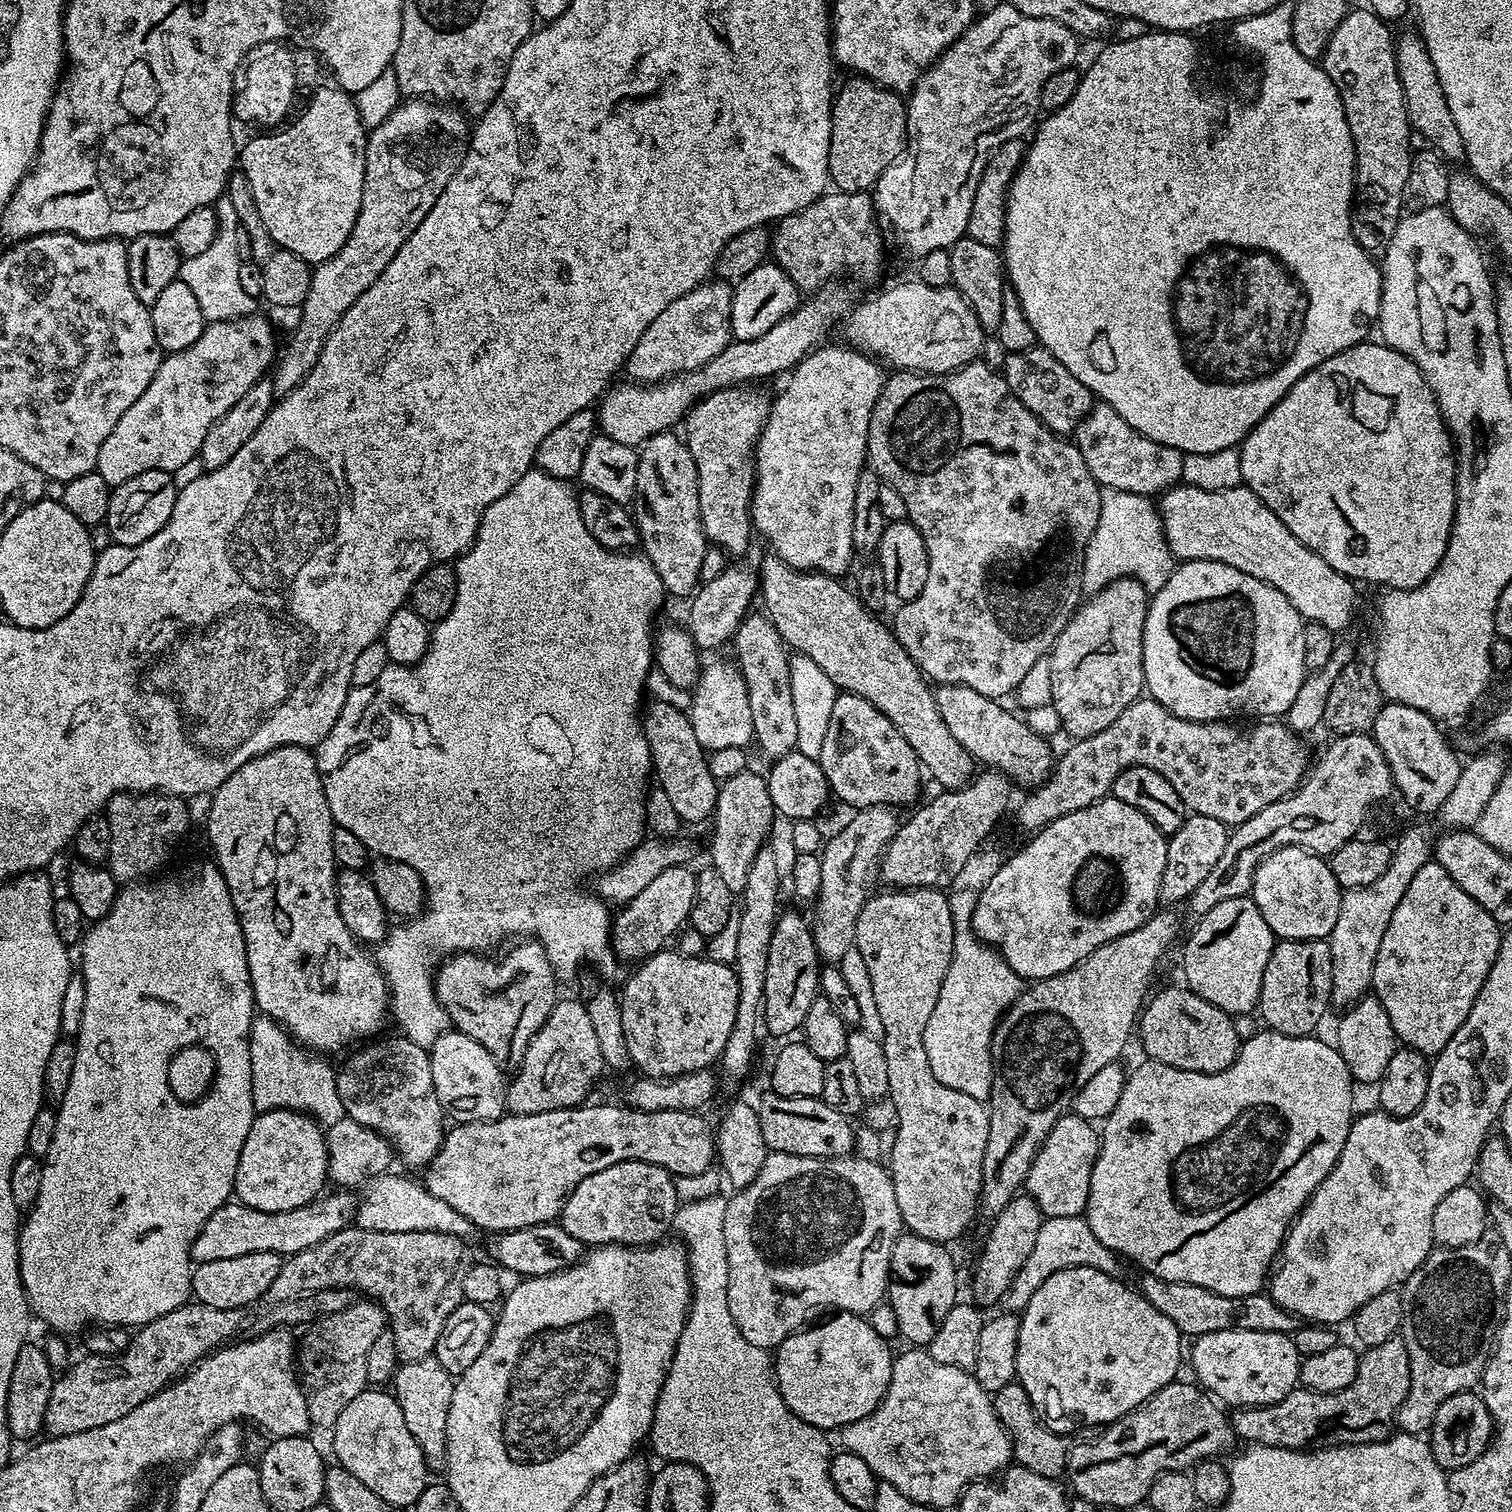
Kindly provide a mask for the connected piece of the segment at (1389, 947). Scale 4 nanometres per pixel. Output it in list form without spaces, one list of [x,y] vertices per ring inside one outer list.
[[[1430,862],[1426,866],[1422,866],[1422,870],[1418,870],[1418,874],[1414,874],[1414,878],[1410,878],[1410,886],[1406,886],[1406,894],[1402,894],[1402,902],[1398,902],[1398,910],[1394,910],[1394,914],[1390,918],[1390,926],[1386,926],[1386,935],[1382,938],[1382,946],[1378,946],[1378,958],[1374,962],[1374,978],[1371,986],[1371,991],[1376,999],[1382,1002],[1382,1006],[1386,1010],[1386,1018],[1390,1018],[1390,1026],[1394,1026],[1397,1041],[1403,1047],[1413,1048],[1424,1056],[1434,1058],[1446,1047],[1450,1038],[1454,1038],[1454,1034],[1458,1034],[1458,1026],[1462,1026],[1462,1022],[1466,1022],[1466,1018],[1470,1014],[1470,1006],[1474,1006],[1474,998],[1478,998],[1478,990],[1482,990],[1482,982],[1486,982],[1486,974],[1490,974],[1490,966],[1494,966],[1494,958],[1498,958],[1501,935],[1502,928],[1496,923],[1496,919],[1490,914],[1486,914],[1486,910],[1482,910],[1482,906],[1478,902],[1474,902],[1474,898],[1470,898],[1470,894],[1466,894],[1466,890],[1462,890],[1462,886],[1458,886],[1454,882],[1454,878],[1450,878],[1450,874],[1446,874],[1442,865]]]

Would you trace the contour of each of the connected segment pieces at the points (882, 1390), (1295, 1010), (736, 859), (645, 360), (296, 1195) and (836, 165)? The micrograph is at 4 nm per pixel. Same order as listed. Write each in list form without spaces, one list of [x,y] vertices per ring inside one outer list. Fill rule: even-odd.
[[[838,1312],[829,1315],[829,1320],[825,1324],[821,1322],[813,1323],[811,1326],[805,1327],[799,1332],[795,1332],[790,1338],[783,1340],[774,1350],[774,1379],[776,1389],[782,1394],[782,1398],[786,1402],[786,1406],[798,1418],[802,1418],[802,1422],[806,1422],[810,1426],[821,1430],[839,1430],[845,1428],[850,1422],[858,1422],[858,1418],[866,1418],[866,1414],[870,1414],[878,1406],[878,1402],[882,1402],[882,1398],[886,1394],[886,1390],[890,1386],[890,1374],[892,1373],[892,1362],[894,1352],[891,1352],[889,1341],[882,1338],[882,1334],[874,1331],[874,1326],[870,1326],[870,1322],[863,1315],[854,1312]]]
[[[1277,939],[1276,944],[1272,948],[1270,954],[1270,962],[1266,962],[1266,974],[1262,974],[1262,990],[1260,991],[1260,1003],[1258,1005],[1258,1013],[1265,1020],[1267,1027],[1278,1034],[1286,1034],[1287,1036],[1310,1036],[1317,1031],[1316,1027],[1324,1020],[1328,1008],[1332,1004],[1332,959],[1330,958],[1330,946],[1327,940],[1282,940]]]
[[[744,769],[719,785],[717,804],[712,815],[714,826],[710,836],[709,861],[734,894],[743,893],[754,858],[765,845],[765,838],[776,819],[767,779],[761,773],[759,775],[752,771]]]
[[[714,278],[666,306],[628,356],[624,367],[627,377],[635,383],[660,383],[684,372],[695,372],[717,357],[733,339],[730,322],[732,289],[729,281]]]
[[[288,1108],[256,1115],[250,1126],[250,1134],[246,1134],[246,1142],[242,1142],[242,1154],[238,1154],[234,1196],[239,1203],[263,1212],[298,1210],[298,1206],[306,1206],[325,1191],[324,1184],[327,1180],[328,1141],[321,1125],[312,1117],[305,1116],[302,1112],[291,1112]]]
[[[848,78],[844,85],[839,85],[838,91],[835,93],[832,102],[832,125],[830,126],[830,158],[828,159],[828,174],[831,183],[842,192],[868,192],[875,189],[878,178],[882,174],[882,170],[886,170],[898,157],[904,153],[904,145],[908,143],[908,110],[905,101],[897,92],[893,92],[890,88],[883,88],[882,85],[876,84],[873,80],[867,78]]]

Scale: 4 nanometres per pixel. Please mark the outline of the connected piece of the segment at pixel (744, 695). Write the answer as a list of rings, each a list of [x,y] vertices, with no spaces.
[[[708,664],[703,665],[696,687],[691,689],[692,709],[687,709],[689,722],[693,724],[694,735],[698,742],[708,754],[718,750],[730,750],[731,748],[747,749],[753,743],[754,717],[750,714],[750,698],[748,697],[748,687],[742,678],[739,668],[728,664]]]

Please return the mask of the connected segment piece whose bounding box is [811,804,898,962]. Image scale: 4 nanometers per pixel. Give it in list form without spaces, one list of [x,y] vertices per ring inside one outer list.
[[[870,804],[867,808],[853,811],[848,825],[827,837],[819,853],[822,886],[815,905],[816,920],[811,921],[812,937],[821,961],[839,962],[846,950],[855,945],[858,914],[870,895],[868,887],[872,879],[877,879],[884,849],[894,838],[898,827],[896,812],[895,807],[886,804]]]

